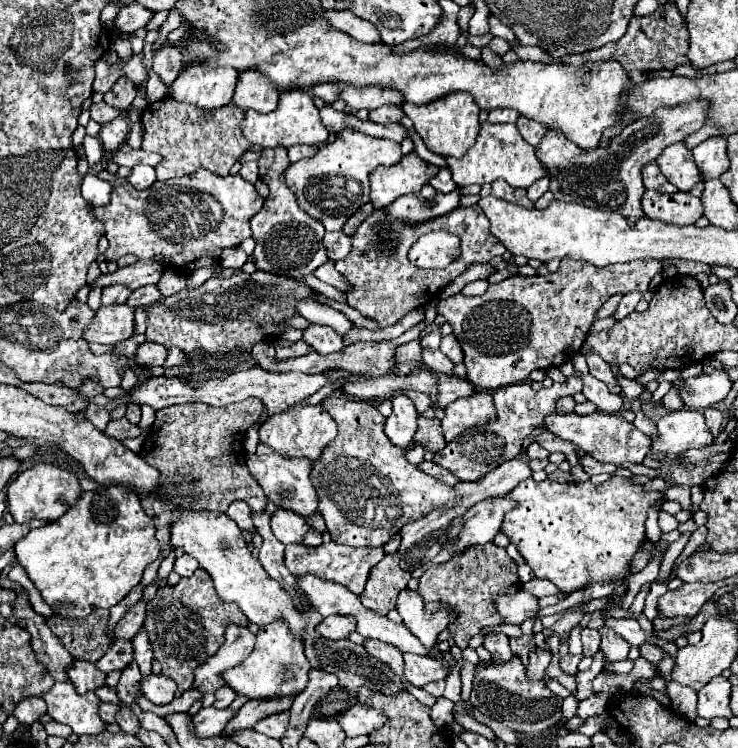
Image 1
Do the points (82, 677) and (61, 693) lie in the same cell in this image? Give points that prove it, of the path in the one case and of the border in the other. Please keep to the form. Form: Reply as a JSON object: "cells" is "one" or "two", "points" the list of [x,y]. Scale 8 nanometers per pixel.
{"cells":"two","points":[[69,681],[72,681],[74,683],[74,686],[76,687],[78,694],[84,695],[90,692],[95,692]]}

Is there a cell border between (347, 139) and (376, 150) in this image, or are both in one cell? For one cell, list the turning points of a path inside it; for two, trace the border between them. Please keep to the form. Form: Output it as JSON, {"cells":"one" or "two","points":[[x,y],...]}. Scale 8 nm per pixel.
{"cells":"one","points":[[362,142]]}

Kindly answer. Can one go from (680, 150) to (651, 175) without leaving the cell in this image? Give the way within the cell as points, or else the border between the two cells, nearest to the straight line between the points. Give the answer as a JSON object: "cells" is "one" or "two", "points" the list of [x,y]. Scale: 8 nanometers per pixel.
{"cells":"two","points":[[655,162],[660,167],[660,172],[668,179],[668,182],[671,182],[677,188],[677,191]]}

